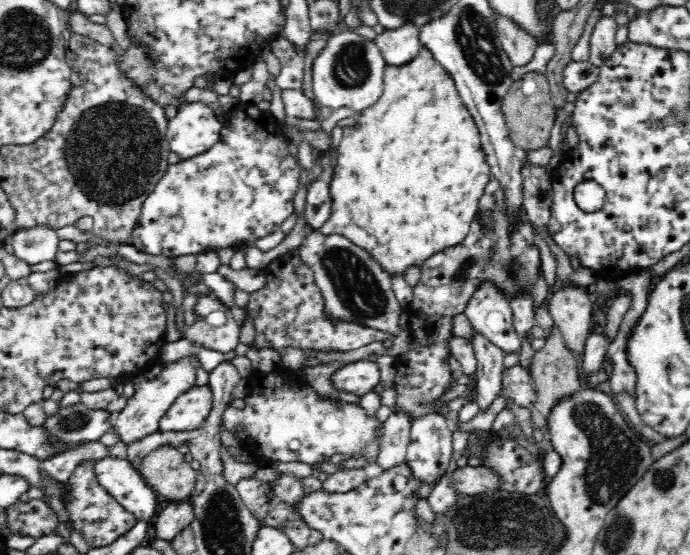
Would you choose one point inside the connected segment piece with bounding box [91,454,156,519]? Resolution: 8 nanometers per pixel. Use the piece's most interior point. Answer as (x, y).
(126, 485)

